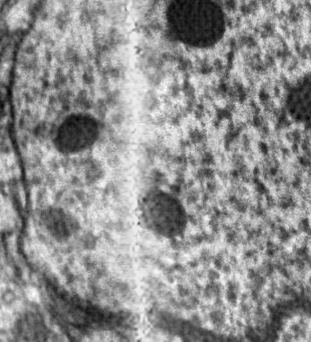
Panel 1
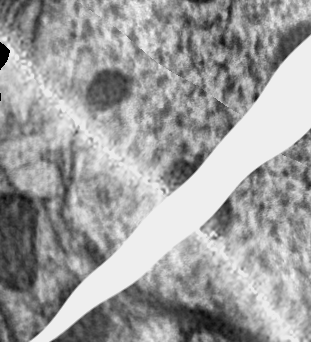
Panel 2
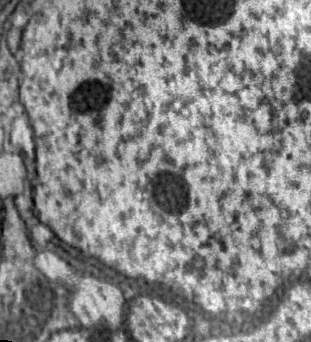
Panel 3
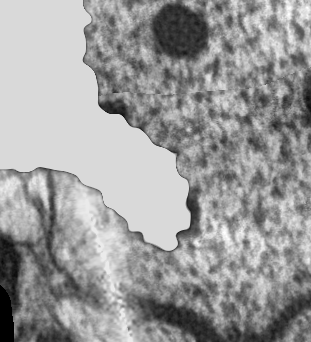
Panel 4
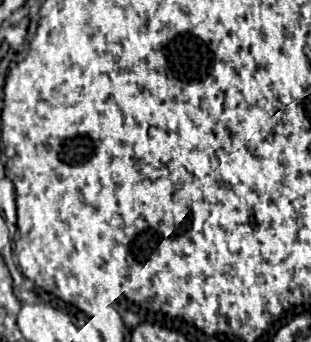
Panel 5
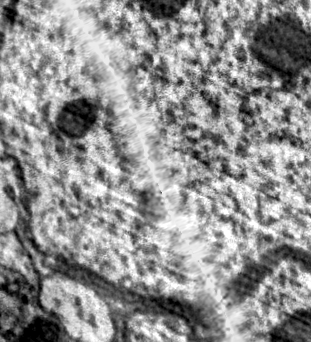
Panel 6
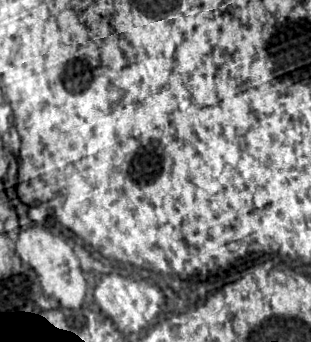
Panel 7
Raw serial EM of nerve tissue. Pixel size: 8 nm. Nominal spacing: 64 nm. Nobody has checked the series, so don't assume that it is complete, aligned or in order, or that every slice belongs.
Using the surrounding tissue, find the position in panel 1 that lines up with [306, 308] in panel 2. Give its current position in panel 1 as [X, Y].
[256, 302]

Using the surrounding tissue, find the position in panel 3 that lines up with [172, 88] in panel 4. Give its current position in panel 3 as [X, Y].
[198, 56]

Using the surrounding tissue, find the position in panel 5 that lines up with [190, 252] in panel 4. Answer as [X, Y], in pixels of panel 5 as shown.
[185, 261]

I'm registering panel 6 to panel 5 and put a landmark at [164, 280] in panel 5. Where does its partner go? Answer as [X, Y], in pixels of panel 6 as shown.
[153, 266]

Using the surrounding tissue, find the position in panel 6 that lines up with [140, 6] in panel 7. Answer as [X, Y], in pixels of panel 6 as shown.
[150, 4]

